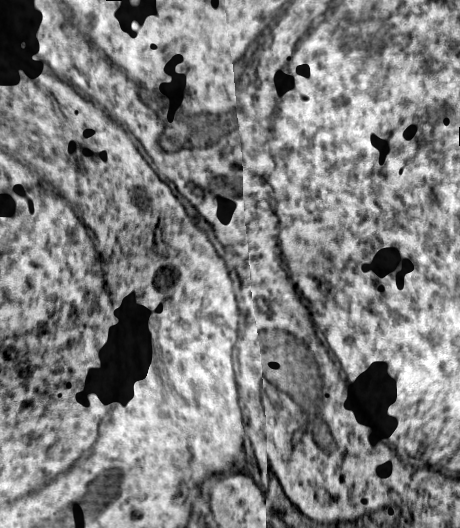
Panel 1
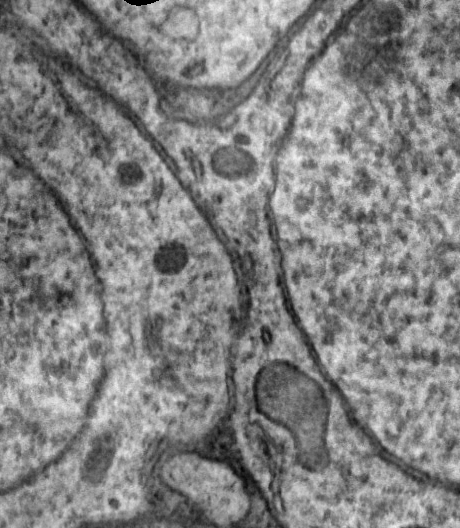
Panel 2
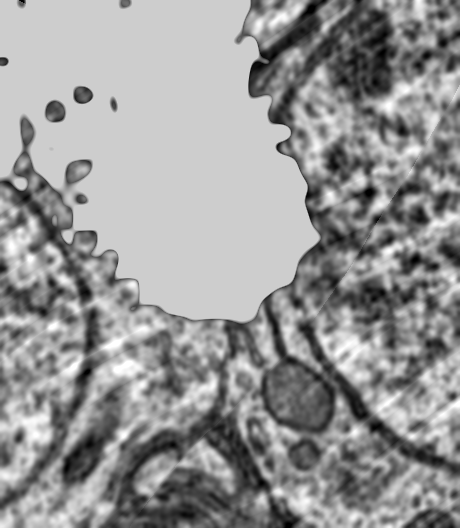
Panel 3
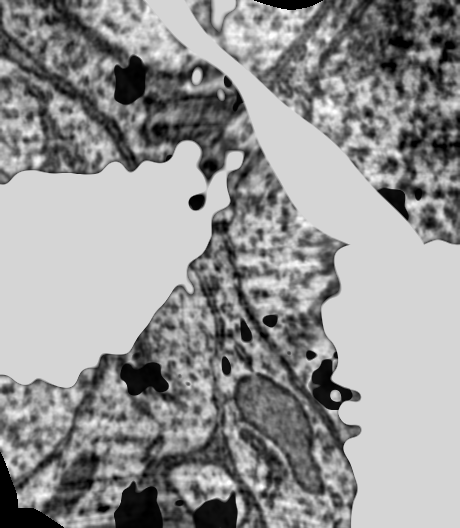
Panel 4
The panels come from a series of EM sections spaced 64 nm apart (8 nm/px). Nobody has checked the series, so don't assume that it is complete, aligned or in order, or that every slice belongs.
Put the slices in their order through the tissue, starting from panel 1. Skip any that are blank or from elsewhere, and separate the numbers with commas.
1, 4, 2, 3

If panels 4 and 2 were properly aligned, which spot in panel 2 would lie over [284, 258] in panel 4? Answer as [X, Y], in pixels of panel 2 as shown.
[329, 232]

